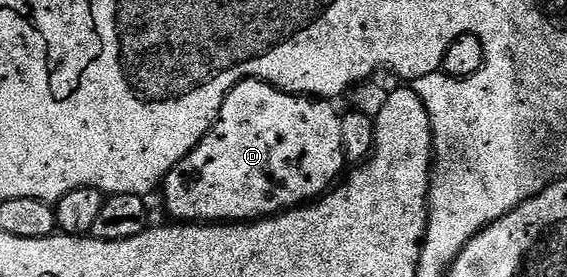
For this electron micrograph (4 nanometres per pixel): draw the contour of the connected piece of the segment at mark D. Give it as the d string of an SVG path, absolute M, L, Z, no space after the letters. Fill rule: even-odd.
M242 80L240 84L233 86L221 106L215 124L207 131L205 138L201 138L199 145L188 156L181 158L181 162L177 162L177 166L173 166L173 170L163 179L161 193L163 192L163 204L171 215L168 217L172 221L188 224L245 224L252 220L263 220L267 216L278 216L281 212L288 212L291 208L320 199L340 179L344 171L343 164L345 165L341 146L341 116L338 111L335 113L331 104L334 103L327 98L308 98L302 94L283 92L272 84L266 84L264 80Z

